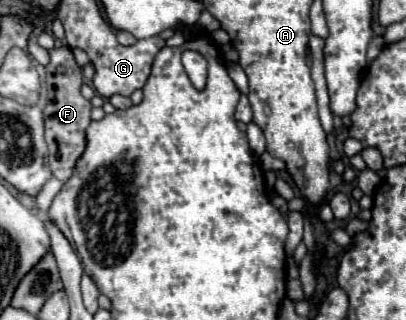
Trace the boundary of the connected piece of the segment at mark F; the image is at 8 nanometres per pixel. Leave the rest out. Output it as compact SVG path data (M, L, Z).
M68 46L50 50L50 64L46 66L46 88L48 104L44 108L46 124L46 142L48 142L48 166L54 178L66 182L72 174L72 168L80 154L84 152L84 130L90 124L92 104L80 94L82 86L82 68L76 64Z

